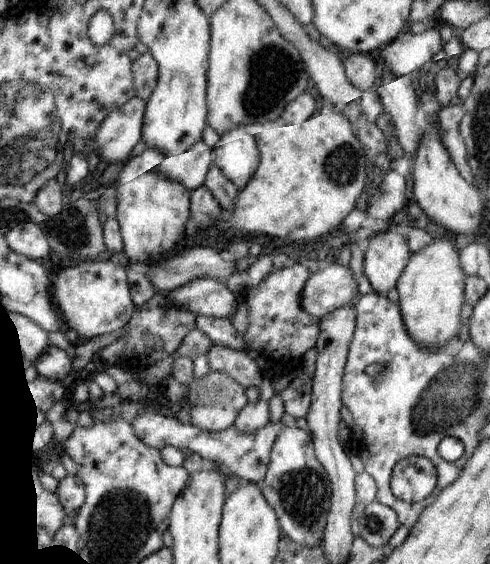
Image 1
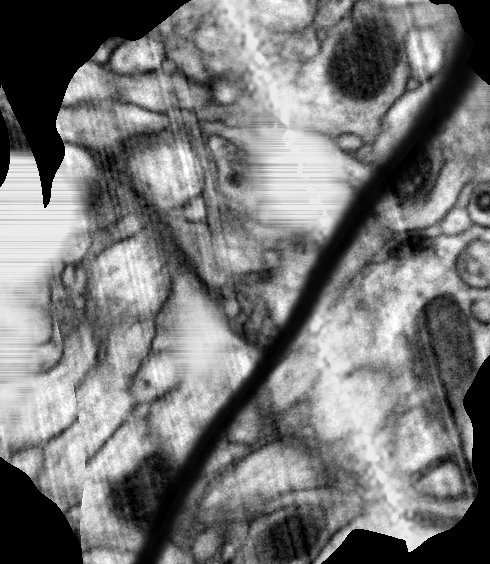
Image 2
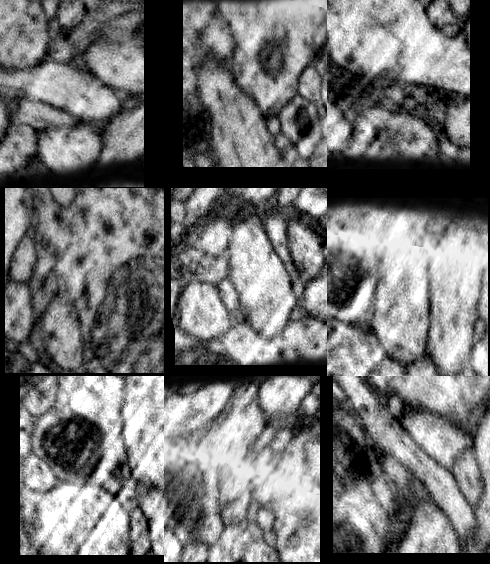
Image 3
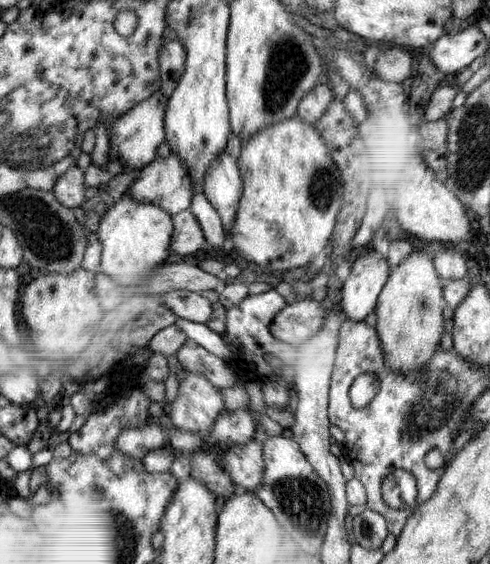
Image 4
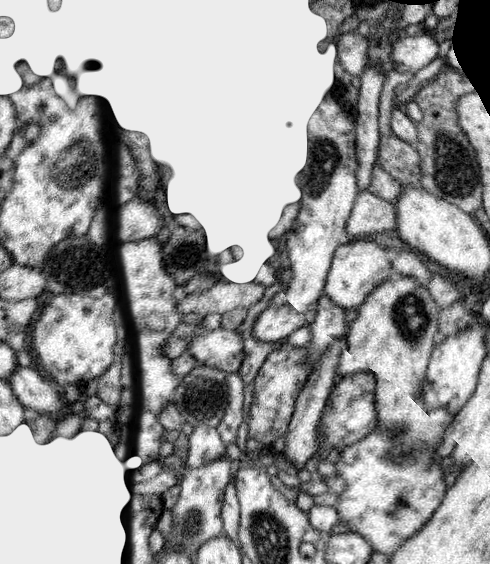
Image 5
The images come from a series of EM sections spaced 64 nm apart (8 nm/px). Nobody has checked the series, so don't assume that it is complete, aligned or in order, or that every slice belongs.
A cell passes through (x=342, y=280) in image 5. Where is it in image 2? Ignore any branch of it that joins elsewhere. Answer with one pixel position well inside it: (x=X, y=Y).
(x=290, y=382)

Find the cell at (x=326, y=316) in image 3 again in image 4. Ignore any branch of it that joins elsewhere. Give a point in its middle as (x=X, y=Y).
(x=301, y=320)

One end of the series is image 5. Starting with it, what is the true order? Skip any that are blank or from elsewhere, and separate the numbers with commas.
5, 4, 1, 2, 3

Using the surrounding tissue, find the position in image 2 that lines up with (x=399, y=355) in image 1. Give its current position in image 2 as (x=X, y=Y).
(x=377, y=337)

